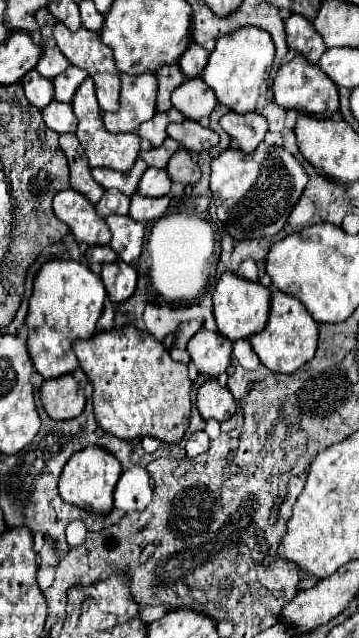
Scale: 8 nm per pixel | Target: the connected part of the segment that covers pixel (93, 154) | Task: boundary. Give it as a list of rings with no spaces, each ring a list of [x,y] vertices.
[[[88,77],[76,91],[74,95],[74,101],[72,101],[72,107],[74,107],[74,115],[78,117],[78,131],[76,131],[76,137],[80,141],[80,145],[84,147],[84,153],[88,157],[88,163],[90,167],[108,167],[108,169],[114,169],[114,171],[130,171],[132,165],[136,163],[138,159],[138,153],[140,153],[140,137],[136,133],[110,133],[106,131],[104,123],[102,123],[102,111],[98,107],[98,101],[96,101],[96,95],[94,95],[94,81]]]

